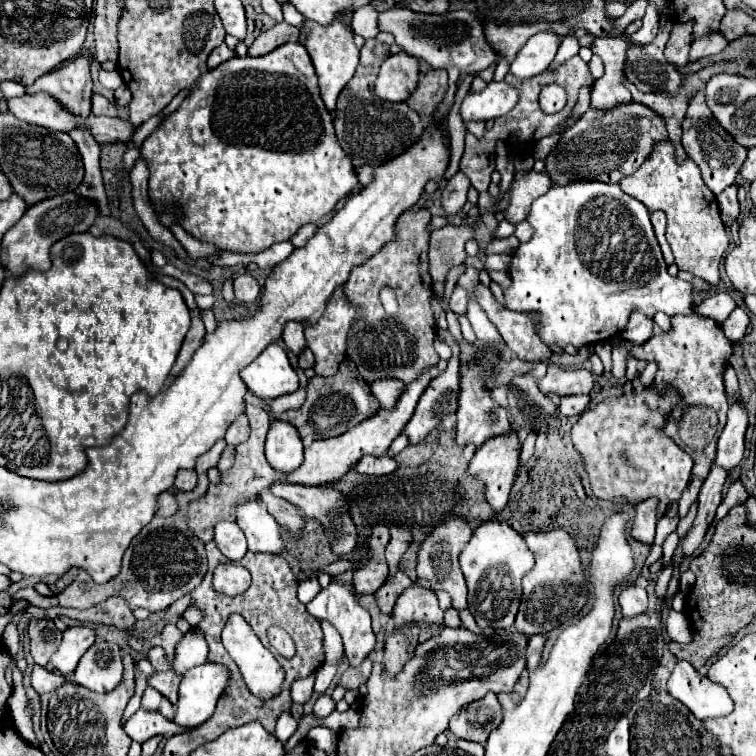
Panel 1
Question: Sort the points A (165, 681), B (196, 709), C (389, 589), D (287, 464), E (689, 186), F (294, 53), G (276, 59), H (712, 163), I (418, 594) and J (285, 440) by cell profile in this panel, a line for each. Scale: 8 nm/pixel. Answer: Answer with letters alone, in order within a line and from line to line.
A
B
C
D J
E
F G
H
I

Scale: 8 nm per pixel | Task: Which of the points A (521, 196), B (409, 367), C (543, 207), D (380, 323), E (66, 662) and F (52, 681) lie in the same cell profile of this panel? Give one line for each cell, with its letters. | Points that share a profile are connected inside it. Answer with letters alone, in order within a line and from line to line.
A
B D
C
E
F

